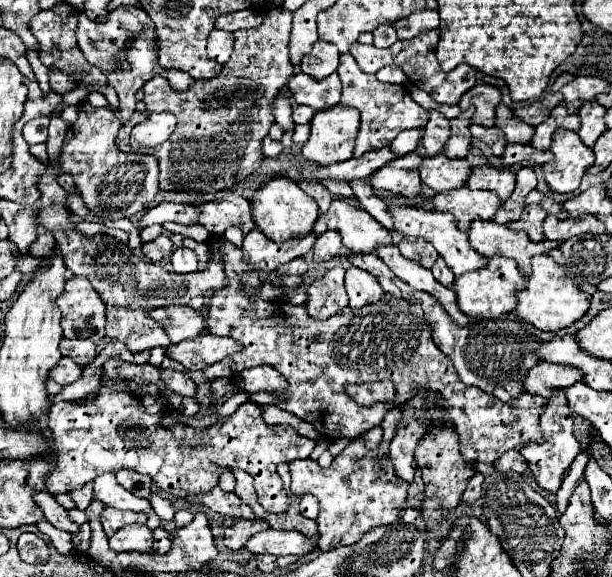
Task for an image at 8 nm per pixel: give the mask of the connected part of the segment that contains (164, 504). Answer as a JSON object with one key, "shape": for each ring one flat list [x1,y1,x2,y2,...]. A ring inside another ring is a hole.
{"shape":[[151,495,149,501,151,501,155,513,157,513,159,519,161,519,161,529,165,529,165,523,173,521,173,515,175,515,175,509,173,509,171,501,169,501,169,499,163,499,163,497,159,497,159,495]]}

